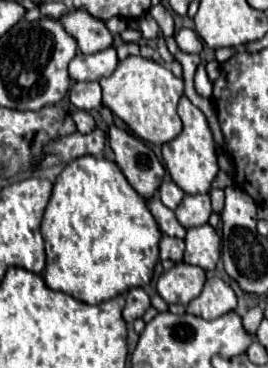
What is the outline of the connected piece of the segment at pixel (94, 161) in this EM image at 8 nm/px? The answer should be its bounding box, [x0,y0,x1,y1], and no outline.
[40,155,160,305]

